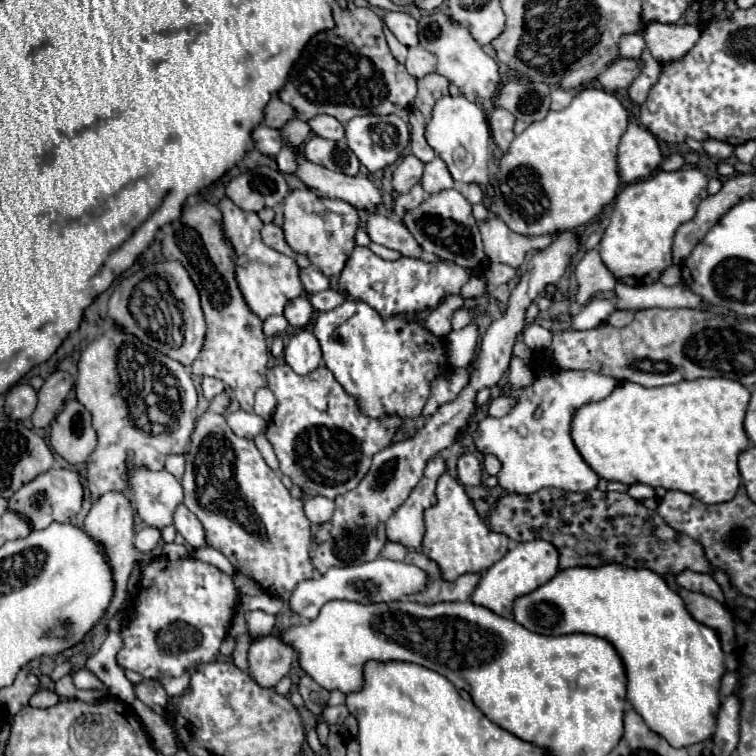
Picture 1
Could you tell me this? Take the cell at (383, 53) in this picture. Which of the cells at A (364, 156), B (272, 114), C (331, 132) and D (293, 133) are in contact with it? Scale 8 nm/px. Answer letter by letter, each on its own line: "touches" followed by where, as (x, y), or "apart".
A: touches (374, 114)
B: touches (288, 103)
C: touches (328, 115)
D: touches (301, 119)

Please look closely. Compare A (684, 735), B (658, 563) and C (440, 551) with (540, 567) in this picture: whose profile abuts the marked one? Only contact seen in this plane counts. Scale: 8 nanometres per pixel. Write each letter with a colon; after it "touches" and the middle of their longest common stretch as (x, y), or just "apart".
A: touches (529, 592)
B: touches (548, 542)
C: touches (497, 560)

